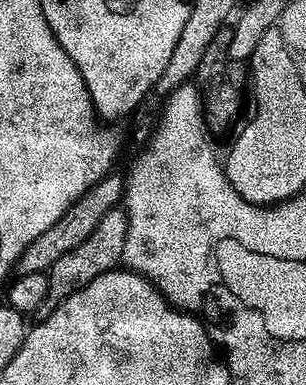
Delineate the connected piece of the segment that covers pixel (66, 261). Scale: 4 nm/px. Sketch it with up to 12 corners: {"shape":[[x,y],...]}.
{"shape":[[114,209],[46,273],[46,321],[66,297],[124,257],[127,214]]}

